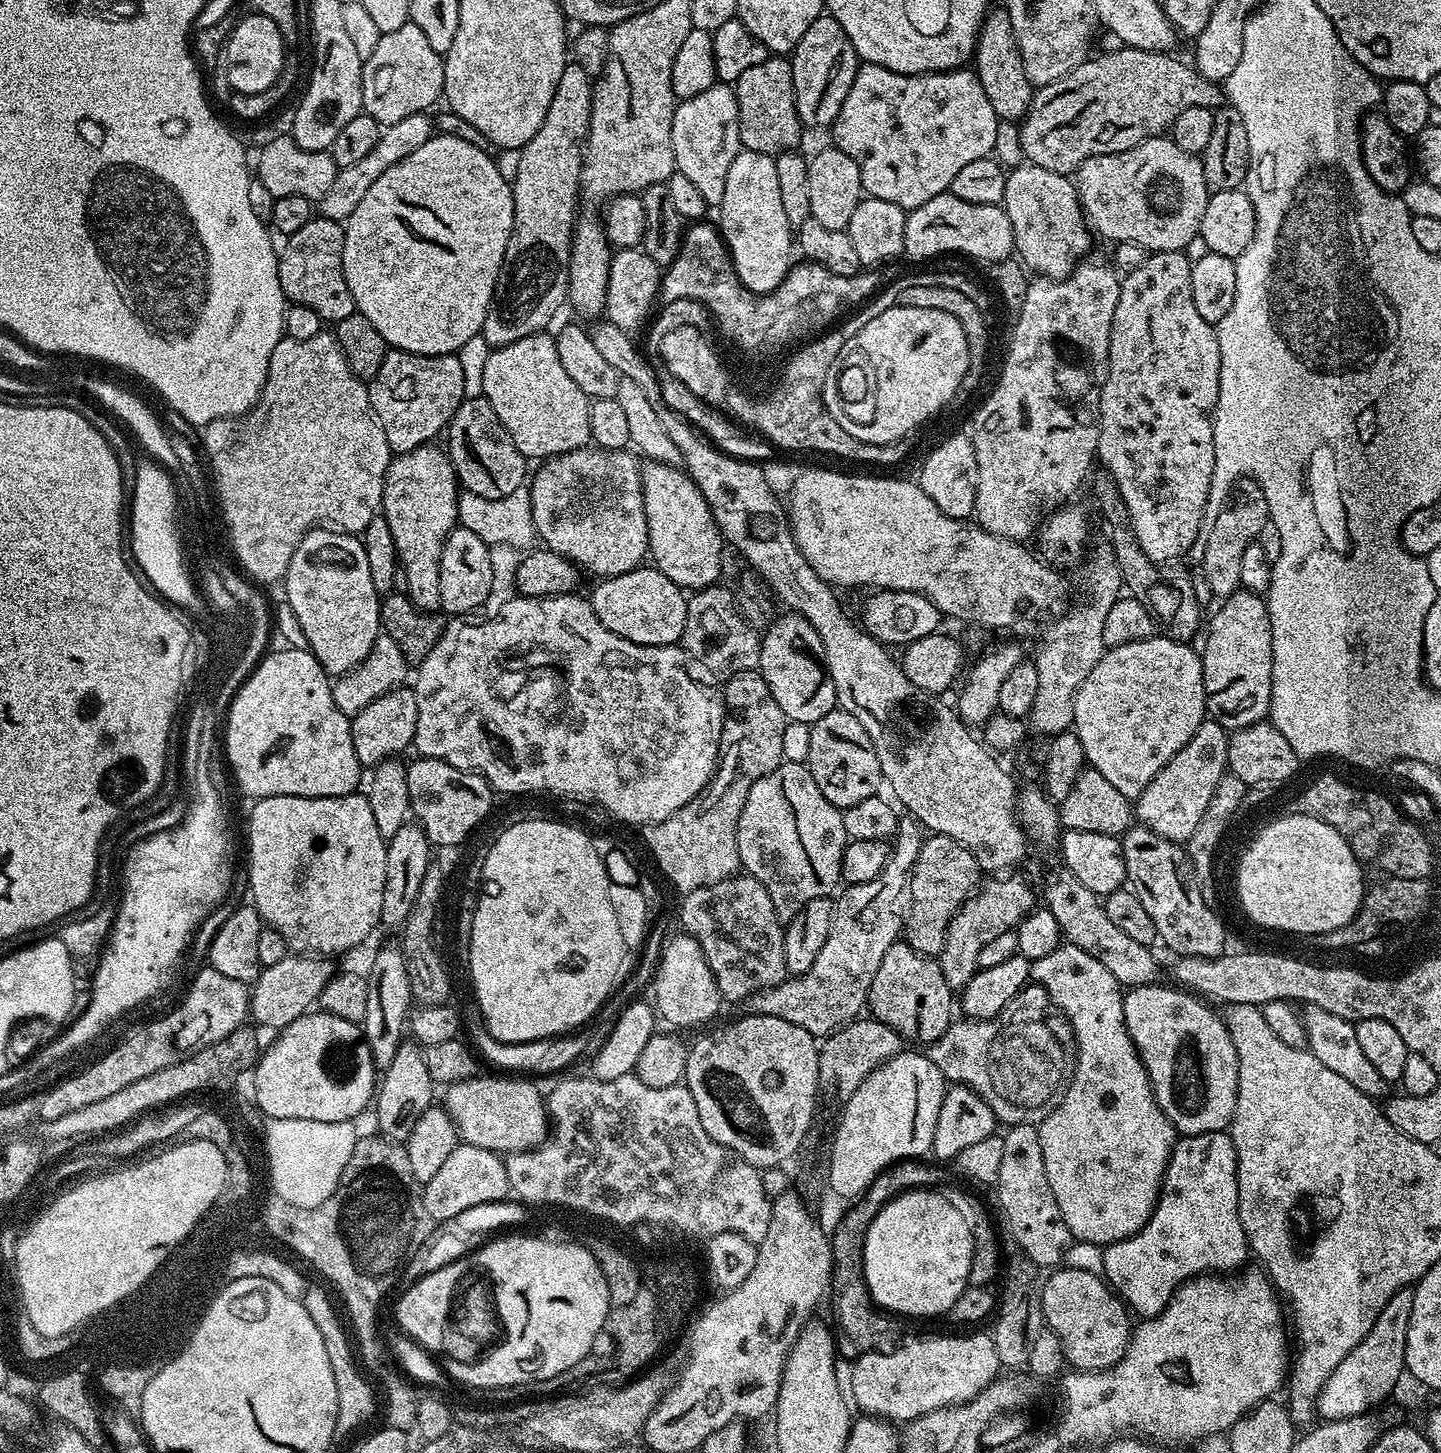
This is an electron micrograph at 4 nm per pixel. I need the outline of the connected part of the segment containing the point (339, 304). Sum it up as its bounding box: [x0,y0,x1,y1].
[278,214,357,326]

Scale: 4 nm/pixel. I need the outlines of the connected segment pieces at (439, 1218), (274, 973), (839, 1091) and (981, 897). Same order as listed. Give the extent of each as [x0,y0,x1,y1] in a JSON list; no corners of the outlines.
[[423,1142,509,1222],[250,954,330,1030],[818,1018,906,1098],[938,878,1037,993]]

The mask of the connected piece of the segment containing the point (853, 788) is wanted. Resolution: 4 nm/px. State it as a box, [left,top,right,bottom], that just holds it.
[808,706,882,808]

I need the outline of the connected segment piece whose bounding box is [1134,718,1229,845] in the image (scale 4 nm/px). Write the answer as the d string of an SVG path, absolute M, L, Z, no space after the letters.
M1205 719L1198 730L1194 730L1194 738L1190 738L1190 742L1186 742L1186 746L1182 746L1182 750L1178 750L1178 754L1174 754L1174 758L1170 758L1170 762L1166 762L1158 774L1154 774L1154 782L1150 782L1150 786L1146 786L1146 790L1142 790L1140 797L1134 801L1135 819L1162 838L1173 840L1178 845L1187 842L1198 827L1202 814L1206 814L1206 806L1210 806L1210 798L1214 798L1218 782L1228 771L1228 737L1229 733L1218 721Z

